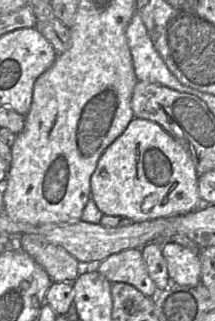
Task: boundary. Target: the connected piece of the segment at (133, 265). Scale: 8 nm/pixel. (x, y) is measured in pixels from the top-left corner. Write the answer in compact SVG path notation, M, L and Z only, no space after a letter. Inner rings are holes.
M141 249L112 254L93 267L111 283L128 283L147 297L154 297L159 291L148 274Z

